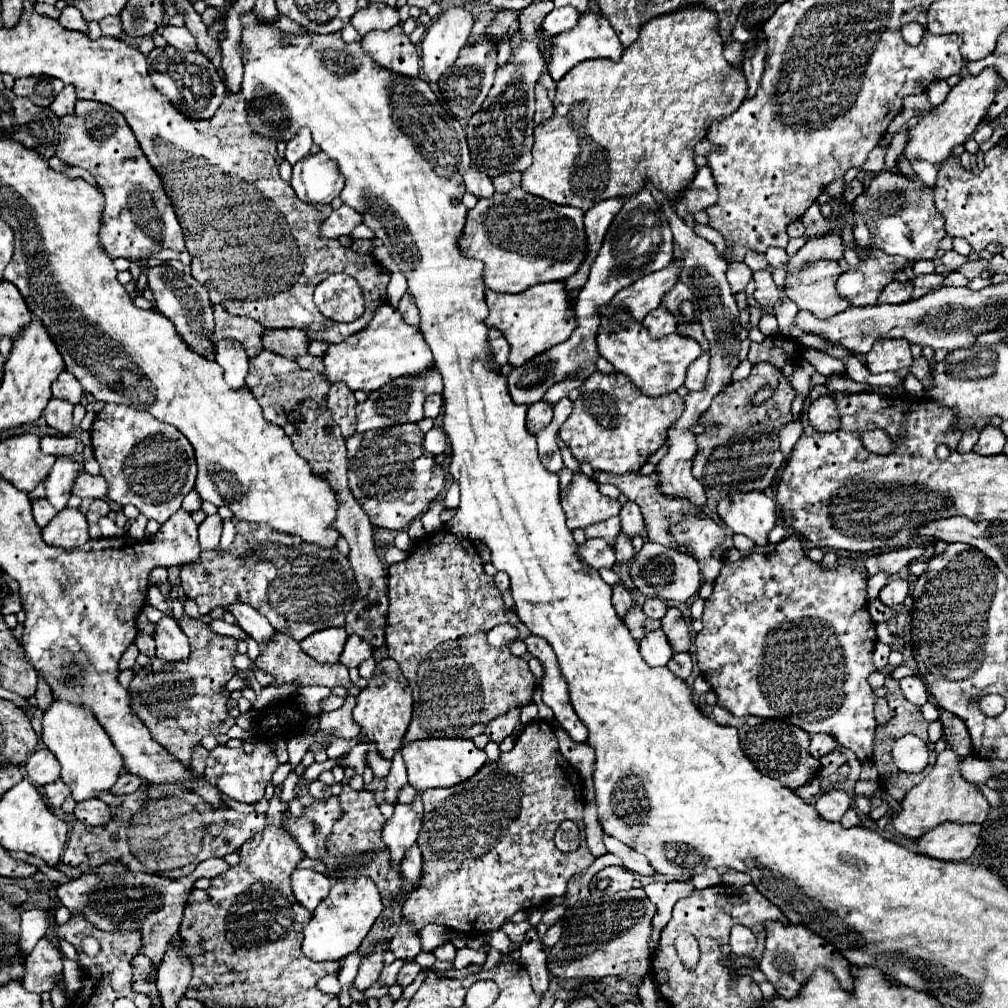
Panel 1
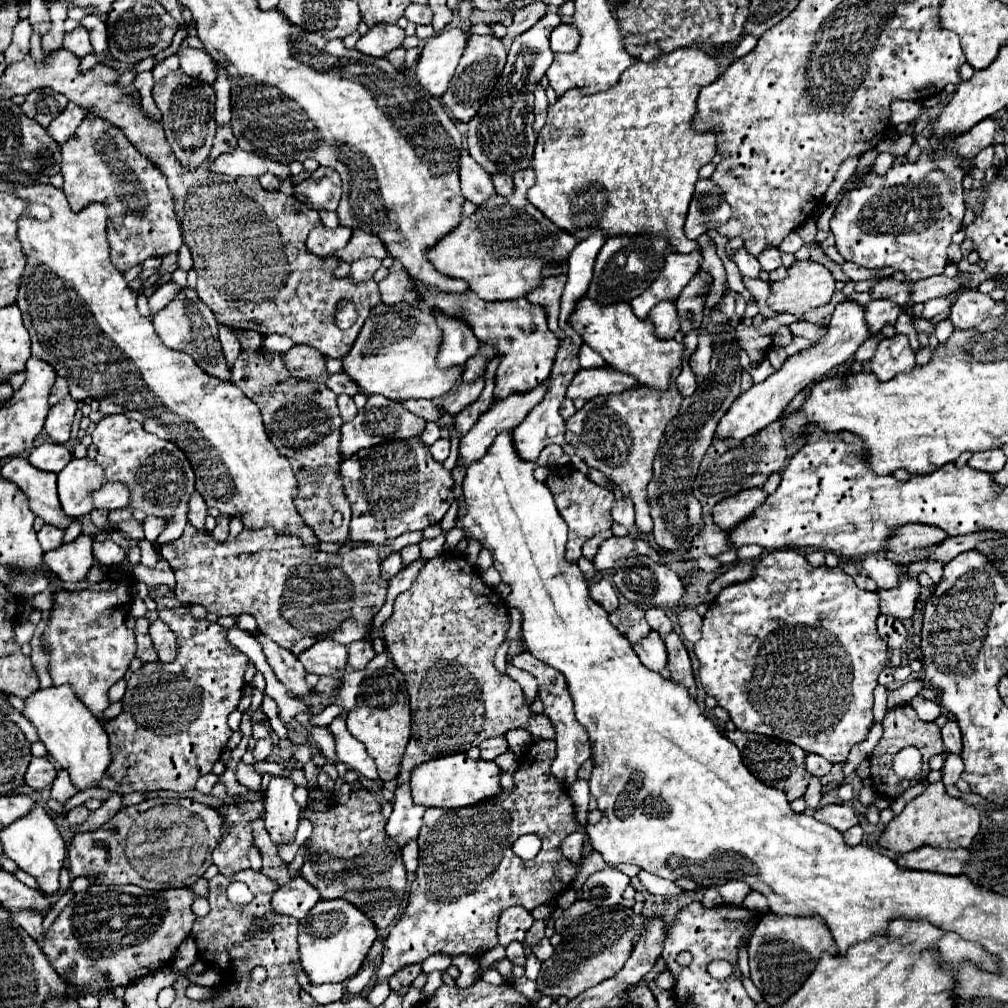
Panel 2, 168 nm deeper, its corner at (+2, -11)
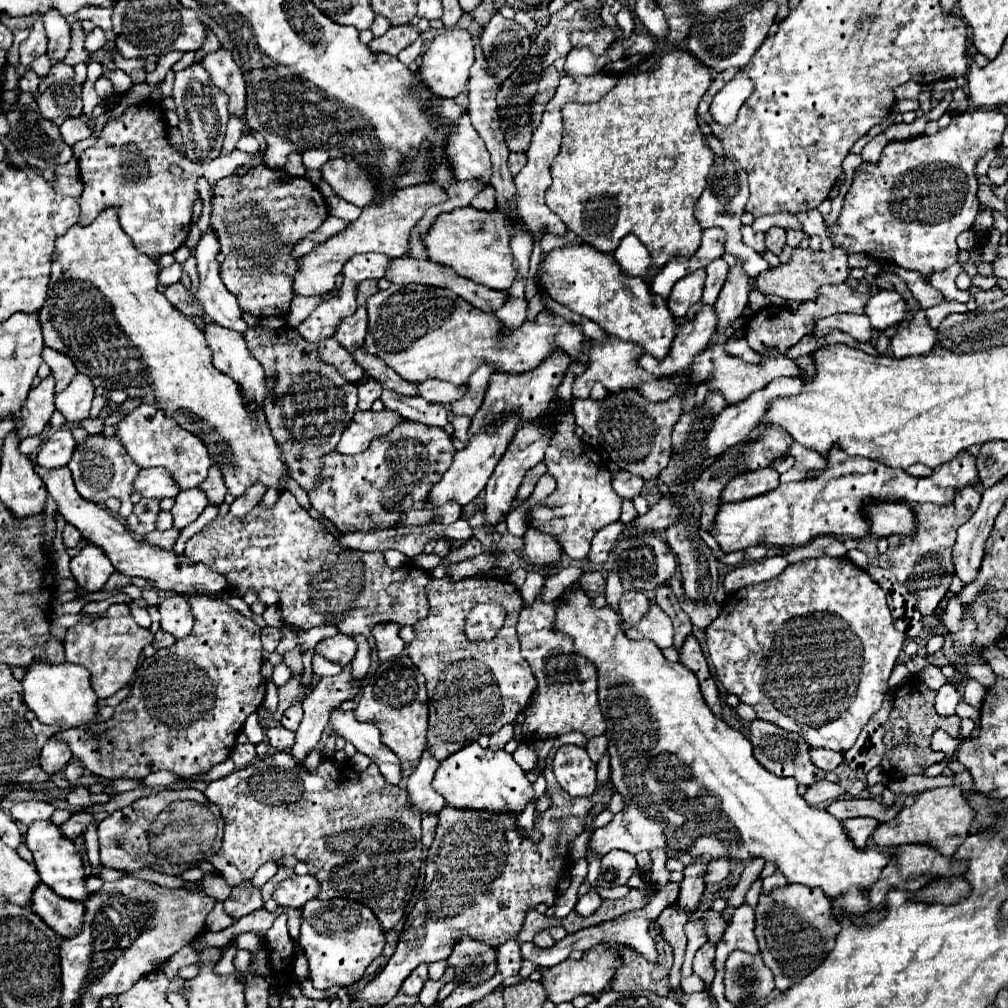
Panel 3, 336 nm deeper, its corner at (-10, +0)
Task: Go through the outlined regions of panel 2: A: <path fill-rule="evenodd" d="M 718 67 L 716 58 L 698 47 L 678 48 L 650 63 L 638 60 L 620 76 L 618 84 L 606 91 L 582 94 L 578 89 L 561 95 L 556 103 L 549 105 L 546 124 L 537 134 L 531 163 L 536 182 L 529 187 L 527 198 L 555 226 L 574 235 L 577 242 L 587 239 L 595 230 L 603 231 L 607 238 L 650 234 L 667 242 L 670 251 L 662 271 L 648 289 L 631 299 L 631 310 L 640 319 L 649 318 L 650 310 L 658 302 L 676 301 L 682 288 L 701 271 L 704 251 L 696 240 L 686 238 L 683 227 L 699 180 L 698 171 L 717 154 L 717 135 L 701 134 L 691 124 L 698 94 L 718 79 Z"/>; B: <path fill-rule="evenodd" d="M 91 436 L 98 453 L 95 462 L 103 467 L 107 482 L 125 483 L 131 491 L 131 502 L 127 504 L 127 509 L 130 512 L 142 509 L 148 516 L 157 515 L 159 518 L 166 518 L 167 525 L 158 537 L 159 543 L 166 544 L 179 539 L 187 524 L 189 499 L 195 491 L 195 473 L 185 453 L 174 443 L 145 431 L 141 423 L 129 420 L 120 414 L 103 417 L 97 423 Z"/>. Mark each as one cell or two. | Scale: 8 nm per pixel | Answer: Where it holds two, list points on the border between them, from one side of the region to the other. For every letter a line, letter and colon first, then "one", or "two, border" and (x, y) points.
A: two, border (699, 249), (695, 248), (686, 253), (670, 251)
B: one

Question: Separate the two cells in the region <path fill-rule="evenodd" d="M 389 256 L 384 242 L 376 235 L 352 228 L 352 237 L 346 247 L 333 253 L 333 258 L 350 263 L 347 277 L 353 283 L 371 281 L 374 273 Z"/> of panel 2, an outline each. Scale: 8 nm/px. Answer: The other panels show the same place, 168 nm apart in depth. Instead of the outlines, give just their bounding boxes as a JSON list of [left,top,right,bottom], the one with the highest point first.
[[333,228,388,264],[347,257,382,283]]

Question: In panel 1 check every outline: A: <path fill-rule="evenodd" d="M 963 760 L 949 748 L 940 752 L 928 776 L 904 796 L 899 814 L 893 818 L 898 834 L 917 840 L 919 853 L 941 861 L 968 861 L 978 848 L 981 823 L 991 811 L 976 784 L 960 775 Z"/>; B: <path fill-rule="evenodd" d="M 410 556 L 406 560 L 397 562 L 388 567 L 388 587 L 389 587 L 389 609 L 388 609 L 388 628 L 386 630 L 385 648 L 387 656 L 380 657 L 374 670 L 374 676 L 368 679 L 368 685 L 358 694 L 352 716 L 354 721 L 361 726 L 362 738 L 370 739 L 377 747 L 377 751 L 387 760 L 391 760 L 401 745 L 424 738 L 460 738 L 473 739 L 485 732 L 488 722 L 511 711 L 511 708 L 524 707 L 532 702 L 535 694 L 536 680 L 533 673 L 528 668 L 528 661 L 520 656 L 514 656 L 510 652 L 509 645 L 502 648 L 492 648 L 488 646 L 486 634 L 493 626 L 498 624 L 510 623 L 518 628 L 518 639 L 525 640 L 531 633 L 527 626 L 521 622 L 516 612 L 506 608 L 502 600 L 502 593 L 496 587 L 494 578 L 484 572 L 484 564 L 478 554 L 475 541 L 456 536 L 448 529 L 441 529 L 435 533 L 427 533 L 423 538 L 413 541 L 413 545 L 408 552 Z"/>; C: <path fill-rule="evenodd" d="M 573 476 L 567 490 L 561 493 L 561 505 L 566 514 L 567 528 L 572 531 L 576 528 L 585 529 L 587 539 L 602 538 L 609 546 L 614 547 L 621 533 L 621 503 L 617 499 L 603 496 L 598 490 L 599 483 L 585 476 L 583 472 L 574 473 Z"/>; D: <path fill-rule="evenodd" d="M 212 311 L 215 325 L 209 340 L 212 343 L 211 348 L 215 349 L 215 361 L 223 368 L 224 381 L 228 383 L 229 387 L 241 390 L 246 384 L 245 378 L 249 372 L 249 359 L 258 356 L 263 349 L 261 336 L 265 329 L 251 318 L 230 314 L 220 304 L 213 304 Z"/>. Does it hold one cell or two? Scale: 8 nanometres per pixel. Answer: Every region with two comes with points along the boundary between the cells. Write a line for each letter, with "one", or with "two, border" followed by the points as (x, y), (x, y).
A: two, border (980, 824), (944, 821), (916, 839)
B: two, border (386, 656), (391, 657), (395, 661), (411, 689), (413, 711), (401, 740), (402, 744)
C: two, border (618, 515), (591, 523), (584, 528)
D: two, border (215, 348), (222, 339), (236, 339), (249, 358)

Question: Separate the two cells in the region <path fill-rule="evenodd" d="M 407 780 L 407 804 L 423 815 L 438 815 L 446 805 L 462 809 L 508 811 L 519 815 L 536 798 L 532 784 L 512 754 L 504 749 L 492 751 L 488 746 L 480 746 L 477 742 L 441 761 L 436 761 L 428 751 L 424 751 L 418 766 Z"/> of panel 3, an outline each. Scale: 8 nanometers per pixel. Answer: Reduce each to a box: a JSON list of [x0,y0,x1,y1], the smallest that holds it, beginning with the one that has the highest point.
[[432,742,535,815],[407,751,447,815]]

